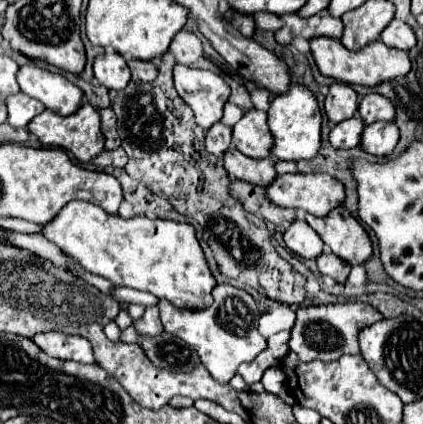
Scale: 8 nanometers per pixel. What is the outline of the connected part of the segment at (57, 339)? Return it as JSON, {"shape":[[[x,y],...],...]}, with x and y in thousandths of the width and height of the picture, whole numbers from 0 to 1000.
{"shape":[[[102,783],[78,797],[78,807],[116,840],[139,844],[139,849],[177,849],[187,844],[206,854],[206,830],[201,830],[201,802],[187,792],[163,792],[144,783]]]}

